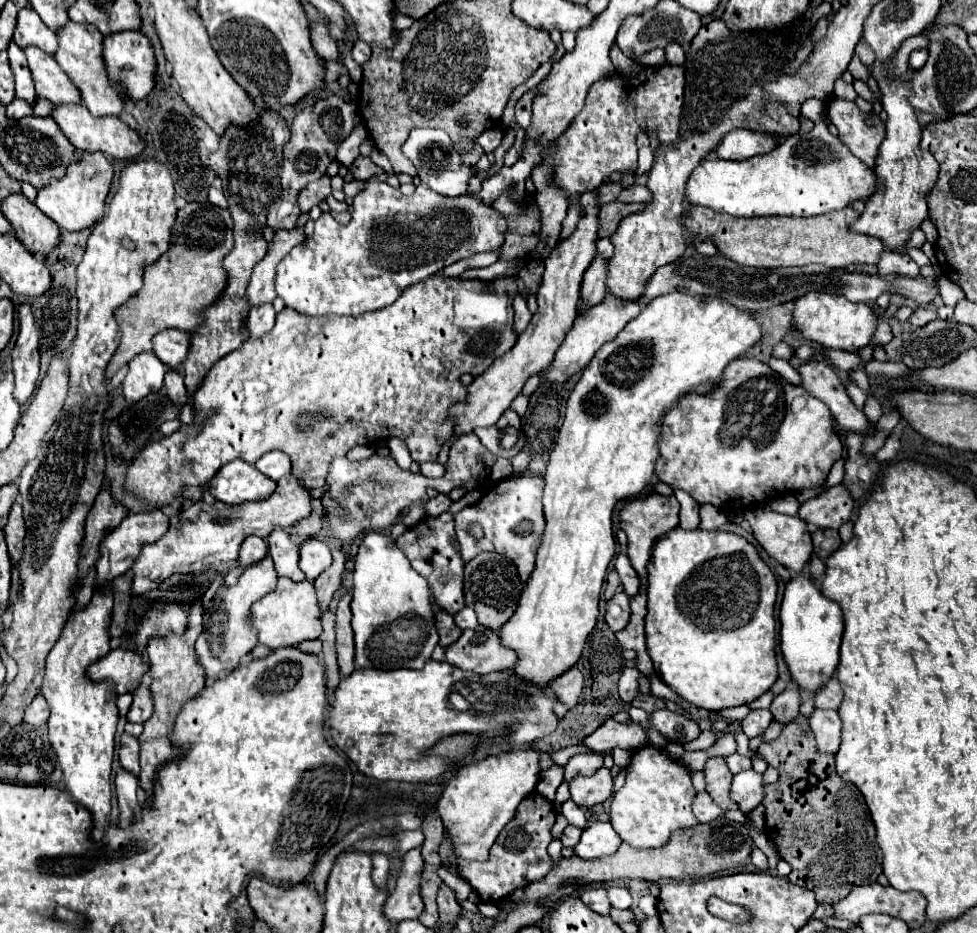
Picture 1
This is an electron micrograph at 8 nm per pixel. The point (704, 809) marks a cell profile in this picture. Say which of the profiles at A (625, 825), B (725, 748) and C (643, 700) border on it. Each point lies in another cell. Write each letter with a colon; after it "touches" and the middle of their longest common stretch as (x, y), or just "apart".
A: touches (692, 809)
B: apart
C: apart

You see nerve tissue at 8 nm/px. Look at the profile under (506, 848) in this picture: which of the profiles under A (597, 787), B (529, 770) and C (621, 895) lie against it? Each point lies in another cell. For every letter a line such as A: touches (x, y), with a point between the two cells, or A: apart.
A: apart
B: touches (498, 834)
C: apart

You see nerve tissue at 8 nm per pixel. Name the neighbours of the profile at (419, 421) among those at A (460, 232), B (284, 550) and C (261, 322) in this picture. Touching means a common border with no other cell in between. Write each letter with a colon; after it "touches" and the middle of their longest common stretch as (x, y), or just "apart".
A: touches (363, 313)
B: apart
C: touches (268, 332)

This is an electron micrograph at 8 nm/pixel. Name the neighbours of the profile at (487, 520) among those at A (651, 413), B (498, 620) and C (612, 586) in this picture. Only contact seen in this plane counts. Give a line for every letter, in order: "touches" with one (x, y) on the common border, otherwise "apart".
A: touches (543, 531)
B: touches (506, 557)
C: apart

